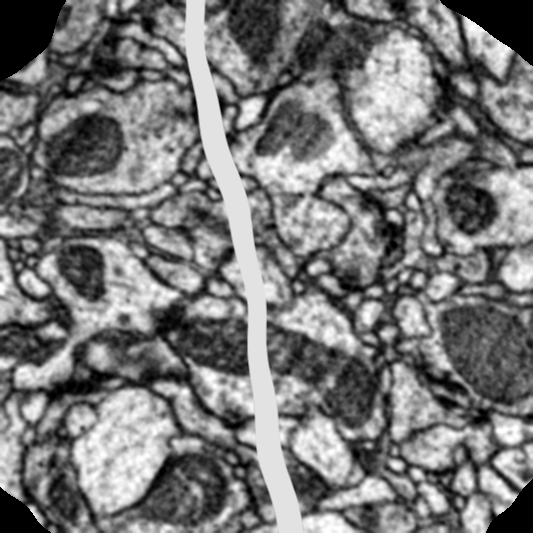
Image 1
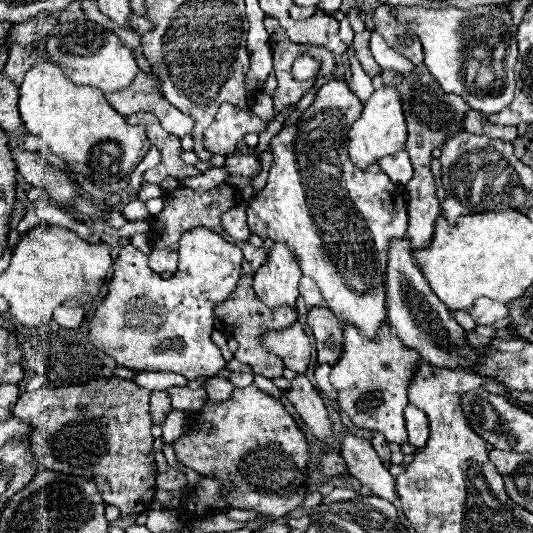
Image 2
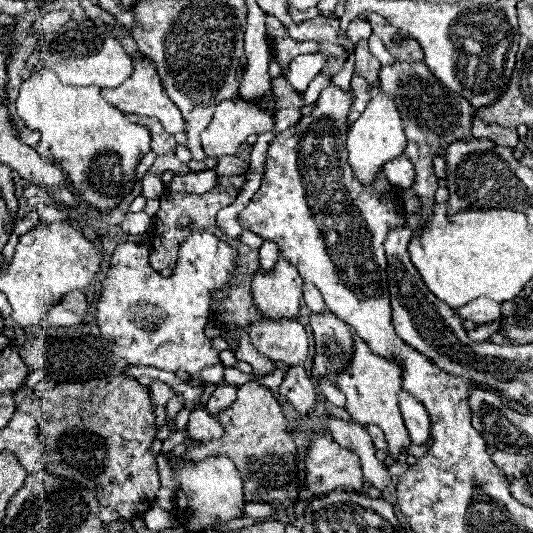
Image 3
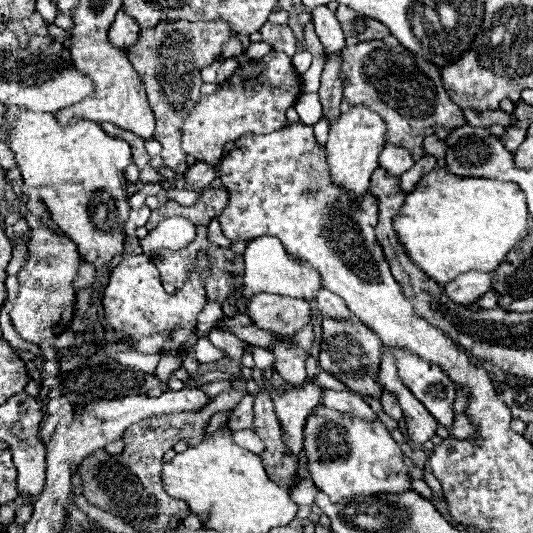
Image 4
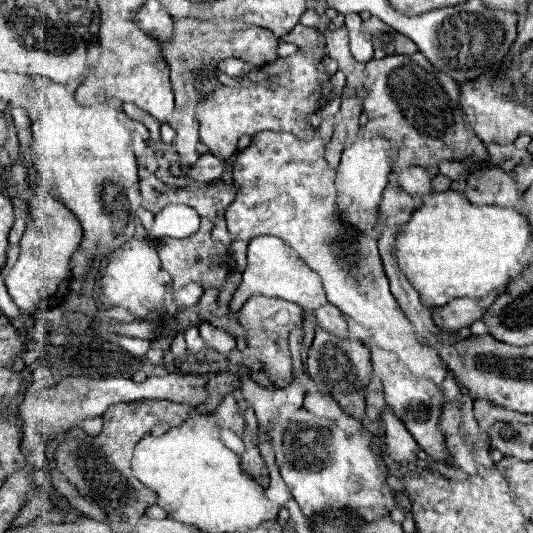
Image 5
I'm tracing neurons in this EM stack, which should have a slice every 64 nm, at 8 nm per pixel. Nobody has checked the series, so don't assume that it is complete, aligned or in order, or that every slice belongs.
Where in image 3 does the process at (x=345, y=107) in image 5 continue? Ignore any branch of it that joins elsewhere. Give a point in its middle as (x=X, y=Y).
(x=367, y=66)

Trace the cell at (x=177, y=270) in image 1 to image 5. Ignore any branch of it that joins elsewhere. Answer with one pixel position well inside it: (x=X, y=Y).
(x=342, y=369)

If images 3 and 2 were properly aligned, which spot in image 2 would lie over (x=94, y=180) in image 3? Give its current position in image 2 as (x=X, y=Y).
(x=94, y=180)

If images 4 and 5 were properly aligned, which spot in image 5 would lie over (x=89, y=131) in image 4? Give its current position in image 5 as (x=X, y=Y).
(x=108, y=109)

